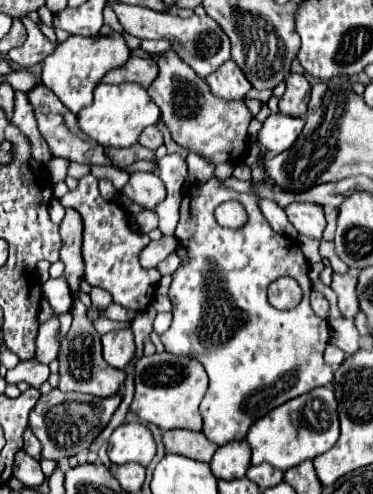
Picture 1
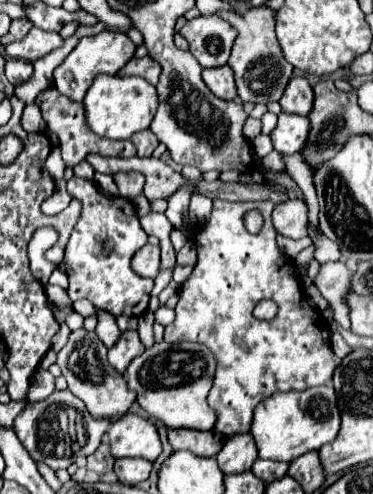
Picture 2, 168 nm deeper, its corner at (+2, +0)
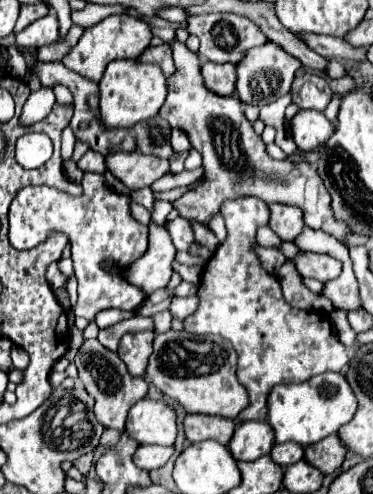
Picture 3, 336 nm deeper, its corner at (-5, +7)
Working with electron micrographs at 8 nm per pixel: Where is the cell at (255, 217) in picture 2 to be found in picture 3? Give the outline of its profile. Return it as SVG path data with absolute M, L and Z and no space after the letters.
M264 226L264 228L256 234L256 238L258 238L258 244L260 244L260 246L272 246L272 248L278 248L278 246L282 244L280 236L278 236L272 228L268 228L268 226Z

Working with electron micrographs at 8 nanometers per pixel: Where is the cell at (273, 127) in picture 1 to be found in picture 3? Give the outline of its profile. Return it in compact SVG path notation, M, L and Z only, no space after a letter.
M298 110L290 120L290 134L300 150L312 150L324 144L334 132L334 126L318 110Z

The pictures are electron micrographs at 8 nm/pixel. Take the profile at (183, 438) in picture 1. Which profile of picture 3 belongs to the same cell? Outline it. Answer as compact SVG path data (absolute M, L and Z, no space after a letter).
M188 414L184 418L184 432L188 442L216 440L226 446L234 434L234 422L228 418L218 418L218 416Z

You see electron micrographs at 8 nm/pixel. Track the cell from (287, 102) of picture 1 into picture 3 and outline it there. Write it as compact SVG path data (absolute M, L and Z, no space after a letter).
M300 70L292 84L292 102L300 108L324 110L332 100L332 90L326 80L310 70Z

